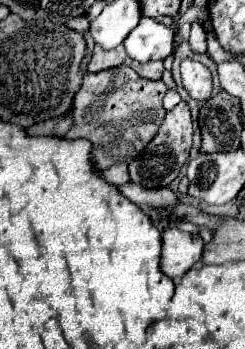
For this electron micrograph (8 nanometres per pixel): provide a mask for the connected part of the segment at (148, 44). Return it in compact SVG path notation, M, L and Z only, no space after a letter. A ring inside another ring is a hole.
M144 18L124 40L126 54L136 62L164 60L172 50L174 30L156 22L154 18Z

